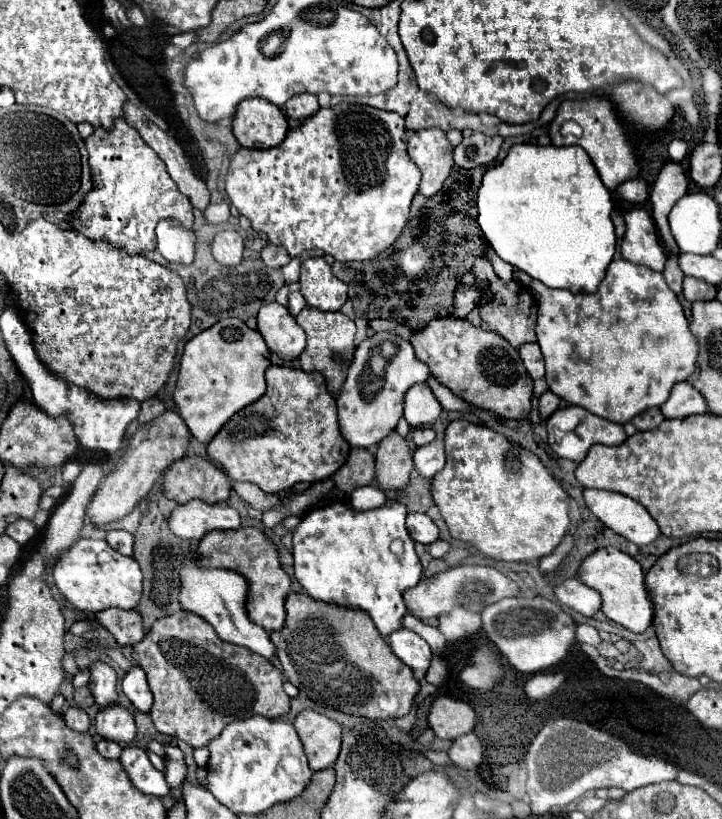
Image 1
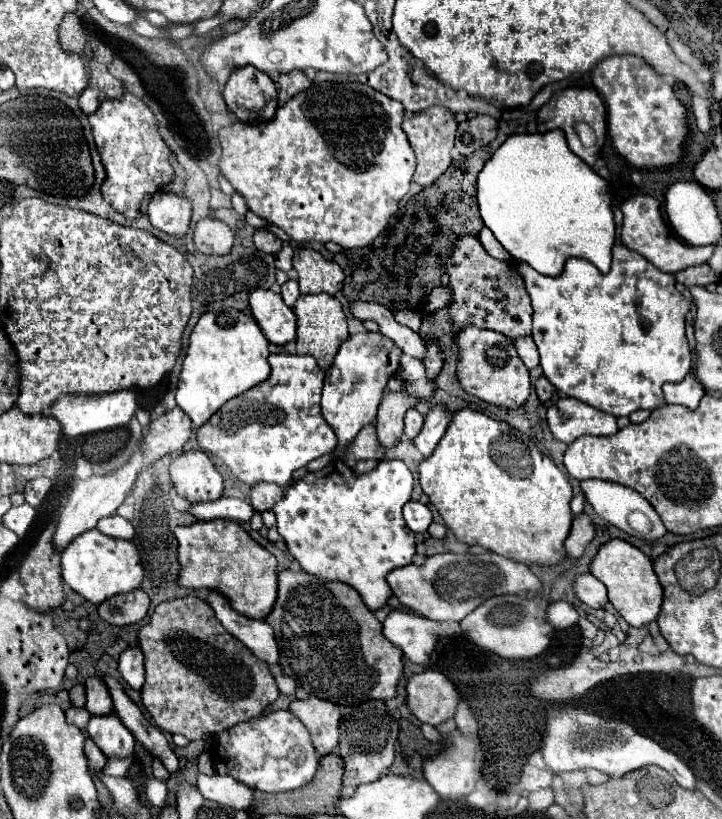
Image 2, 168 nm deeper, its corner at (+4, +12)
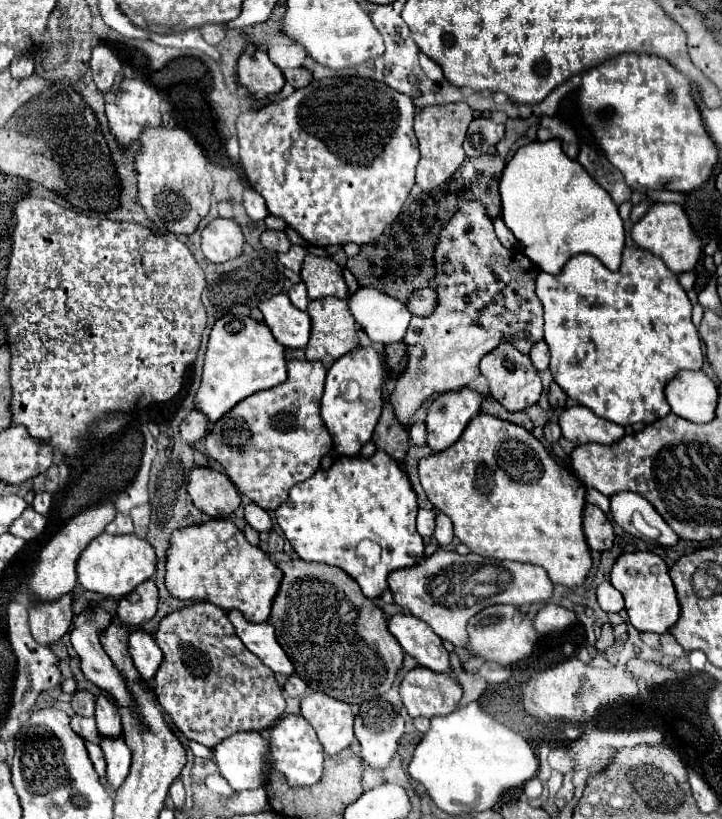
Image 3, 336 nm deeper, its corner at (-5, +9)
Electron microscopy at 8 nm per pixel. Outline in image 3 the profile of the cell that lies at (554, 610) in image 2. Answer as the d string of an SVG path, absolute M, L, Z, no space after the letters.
M545 605L537 617L535 617L535 629L543 635L549 635L549 633L555 633L555 631L563 631L565 627L573 625L577 621L577 615L575 611L571 609L565 609L561 605Z

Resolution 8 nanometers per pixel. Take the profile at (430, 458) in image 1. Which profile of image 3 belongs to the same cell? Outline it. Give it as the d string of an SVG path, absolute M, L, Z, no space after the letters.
M463 387L459 391L449 391L433 399L425 425L427 425L427 445L433 453L451 447L471 421L479 413L483 397Z

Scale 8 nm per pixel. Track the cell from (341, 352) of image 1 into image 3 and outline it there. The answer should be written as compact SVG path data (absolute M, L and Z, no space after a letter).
M337 297L315 299L315 301L309 301L307 313L311 317L311 339L305 347L305 355L309 361L321 361L329 369L339 357L343 357L345 353L349 353L351 349L359 345L357 331L355 331L355 319L349 311L347 301L337 299Z

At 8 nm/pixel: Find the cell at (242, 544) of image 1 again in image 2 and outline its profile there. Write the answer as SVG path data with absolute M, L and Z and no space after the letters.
M208 520L190 526L176 526L174 536L178 542L180 576L178 584L192 590L218 590L230 604L248 618L264 618L276 602L276 576L278 560L254 542L236 522Z

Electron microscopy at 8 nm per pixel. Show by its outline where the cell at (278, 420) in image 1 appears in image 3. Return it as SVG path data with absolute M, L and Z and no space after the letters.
M293 359L287 363L287 371L289 377L283 385L253 393L251 397L239 401L227 415L211 425L205 437L207 455L219 461L235 487L263 509L277 509L289 497L289 489L295 483L309 479L319 469L321 459L333 451L333 437L319 413L327 369L319 361Z

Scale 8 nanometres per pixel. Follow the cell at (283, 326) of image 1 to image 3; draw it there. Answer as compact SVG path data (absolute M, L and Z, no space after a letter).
M279 293L259 305L265 325L273 331L275 339L283 347L303 349L309 341L311 319L305 311L299 311L285 293Z

